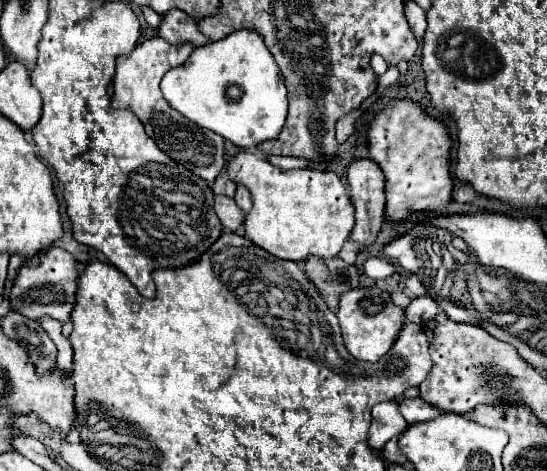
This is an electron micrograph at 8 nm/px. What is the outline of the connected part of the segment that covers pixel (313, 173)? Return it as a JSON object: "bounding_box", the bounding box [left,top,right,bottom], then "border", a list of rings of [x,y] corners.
{"bounding_box":[227,150,355,262],"border":[[[237,150],[237,154],[227,156],[227,174],[233,182],[247,186],[253,198],[253,208],[245,217],[245,236],[277,258],[301,262],[309,254],[321,256],[321,258],[337,256],[345,238],[353,230],[355,208],[353,208],[353,202],[349,200],[347,186],[341,182],[341,178],[335,172],[315,170],[315,168],[281,170],[265,158],[259,158],[247,150]]]}

